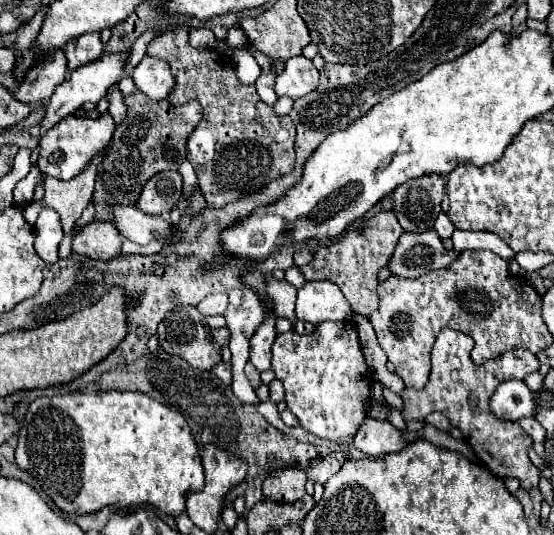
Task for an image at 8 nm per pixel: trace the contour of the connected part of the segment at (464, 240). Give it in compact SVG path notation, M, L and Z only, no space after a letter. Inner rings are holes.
M454 230L452 244L454 244L456 252L490 250L490 252L494 252L496 256L500 256L504 260L514 258L514 252L508 248L508 244L504 244L504 240L500 240L492 232L462 232L462 230Z

